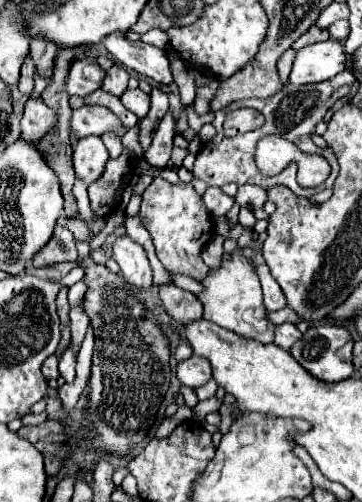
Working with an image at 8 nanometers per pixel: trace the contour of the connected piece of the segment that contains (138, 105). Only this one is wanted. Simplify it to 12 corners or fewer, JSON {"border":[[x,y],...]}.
{"border":[[140,88],[126,90],[120,100],[138,118],[148,114],[150,96]]}

